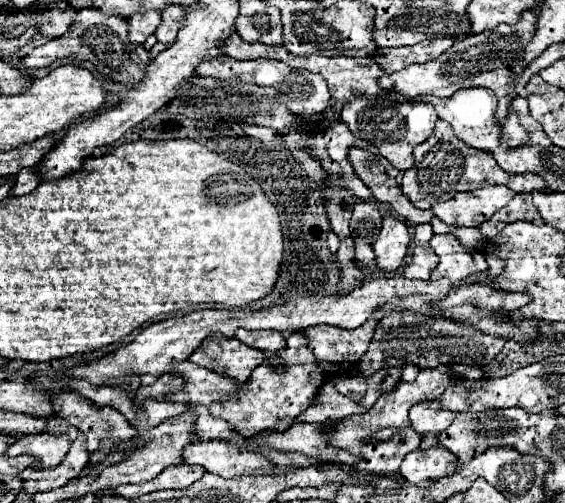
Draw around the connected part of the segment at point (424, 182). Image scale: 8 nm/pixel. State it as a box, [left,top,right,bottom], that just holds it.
[401,120,547,210]

